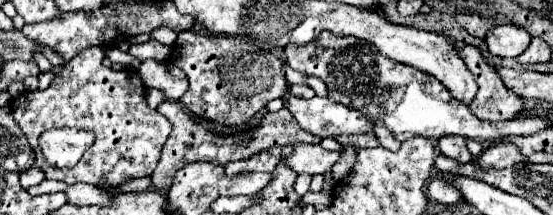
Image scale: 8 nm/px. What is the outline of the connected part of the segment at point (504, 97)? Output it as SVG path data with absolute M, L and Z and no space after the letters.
M449 38L449 42L453 42L457 54L461 54L465 66L473 70L475 82L479 86L477 96L469 104L471 112L479 120L487 122L513 120L523 110L521 98L517 98L517 94L513 94L511 90L505 90L505 84L501 82L501 78L497 78L497 70L485 62L479 48L469 46L465 42L457 42L453 38Z

